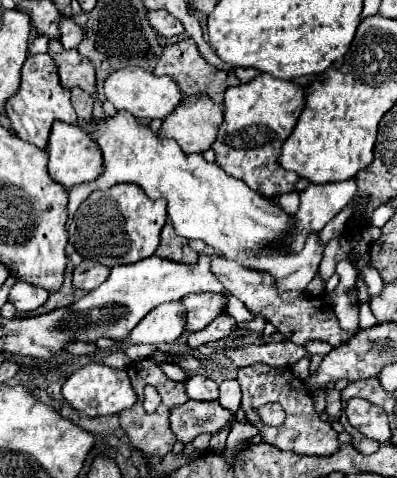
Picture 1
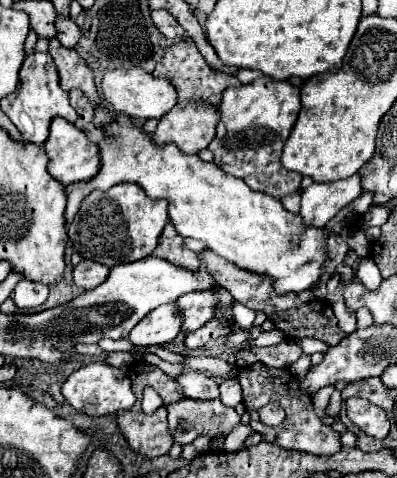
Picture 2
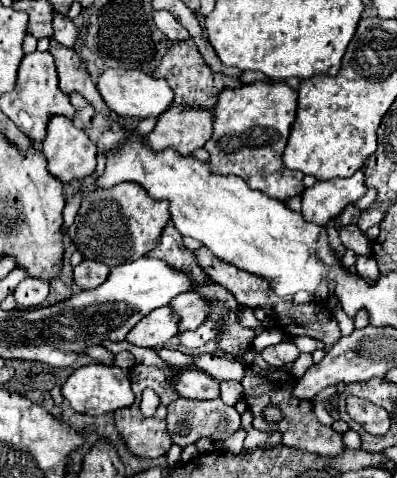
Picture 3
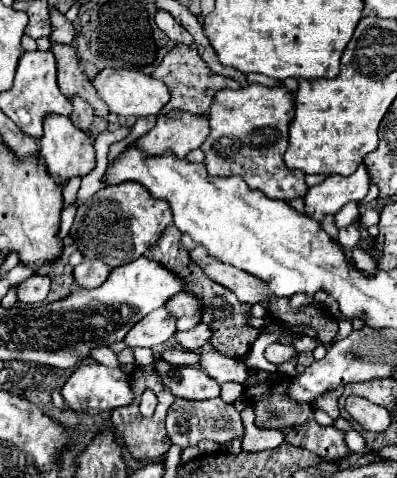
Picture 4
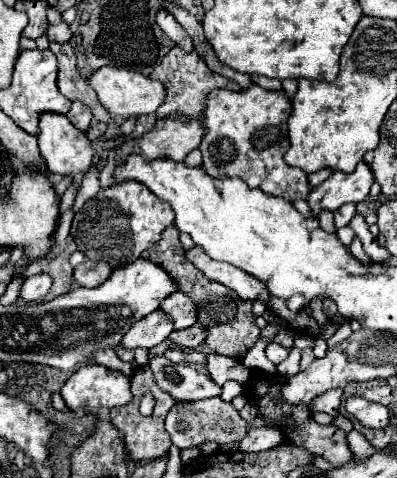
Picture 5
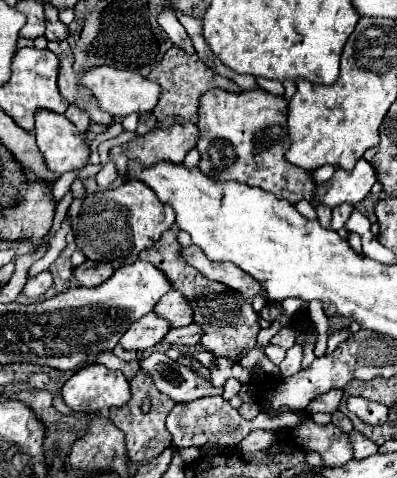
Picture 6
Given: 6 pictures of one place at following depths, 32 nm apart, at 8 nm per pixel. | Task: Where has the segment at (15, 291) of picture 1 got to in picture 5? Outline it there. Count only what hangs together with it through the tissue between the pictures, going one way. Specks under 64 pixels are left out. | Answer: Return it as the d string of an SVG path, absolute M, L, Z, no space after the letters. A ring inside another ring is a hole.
M42 272L38 276L26 278L26 282L24 282L22 290L20 290L20 296L26 302L40 302L46 296L46 292L50 290L50 286L52 286L52 278L46 272Z

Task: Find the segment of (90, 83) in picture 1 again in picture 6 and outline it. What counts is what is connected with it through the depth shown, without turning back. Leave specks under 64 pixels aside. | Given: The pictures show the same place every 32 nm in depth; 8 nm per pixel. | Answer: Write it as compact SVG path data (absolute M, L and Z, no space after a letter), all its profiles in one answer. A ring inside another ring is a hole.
M48 42L48 50L52 50L60 60L60 74L58 74L58 88L60 94L74 106L78 106L82 112L88 112L90 120L102 126L112 124L112 116L108 112L102 112L92 96L90 90L82 88L78 82L78 74L72 70L72 52L68 42Z

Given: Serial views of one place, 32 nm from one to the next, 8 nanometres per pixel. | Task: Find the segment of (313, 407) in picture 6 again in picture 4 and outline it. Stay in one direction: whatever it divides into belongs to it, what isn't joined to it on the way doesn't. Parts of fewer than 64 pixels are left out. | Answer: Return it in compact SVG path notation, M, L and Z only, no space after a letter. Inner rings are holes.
M338 386L338 388L324 393L314 401L314 407L324 410L332 419L336 420L340 415L338 400L343 391L344 386Z

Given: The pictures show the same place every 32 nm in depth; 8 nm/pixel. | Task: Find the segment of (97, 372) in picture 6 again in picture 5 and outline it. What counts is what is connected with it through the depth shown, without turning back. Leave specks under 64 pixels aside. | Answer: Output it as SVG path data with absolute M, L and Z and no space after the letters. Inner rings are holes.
M84 364L80 366L62 386L60 390L66 406L74 412L86 412L86 414L98 414L100 408L116 408L124 406L132 400L130 392L130 380L120 370L110 370L100 364Z

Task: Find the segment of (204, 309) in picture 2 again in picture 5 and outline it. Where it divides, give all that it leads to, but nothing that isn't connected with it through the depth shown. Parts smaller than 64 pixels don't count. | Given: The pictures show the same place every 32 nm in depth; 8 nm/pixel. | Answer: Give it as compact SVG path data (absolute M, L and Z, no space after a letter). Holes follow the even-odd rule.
M180 290L178 292L172 292L172 296L166 296L160 304L160 310L172 318L174 322L174 328L188 328L196 322L196 306L194 302L182 294Z

